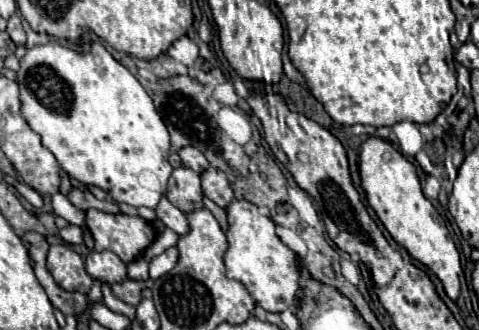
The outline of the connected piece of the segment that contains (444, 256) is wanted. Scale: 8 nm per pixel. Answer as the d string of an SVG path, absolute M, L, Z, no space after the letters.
M368 138L360 144L358 152L358 170L362 188L366 192L366 200L370 208L376 212L384 228L390 232L390 236L408 250L412 258L428 266L444 284L444 290L448 298L456 300L460 292L460 254L456 250L456 244L450 240L448 228L438 214L438 210L432 206L432 202L422 194L422 186L416 174L416 168L408 158L396 150L390 142L382 138Z

